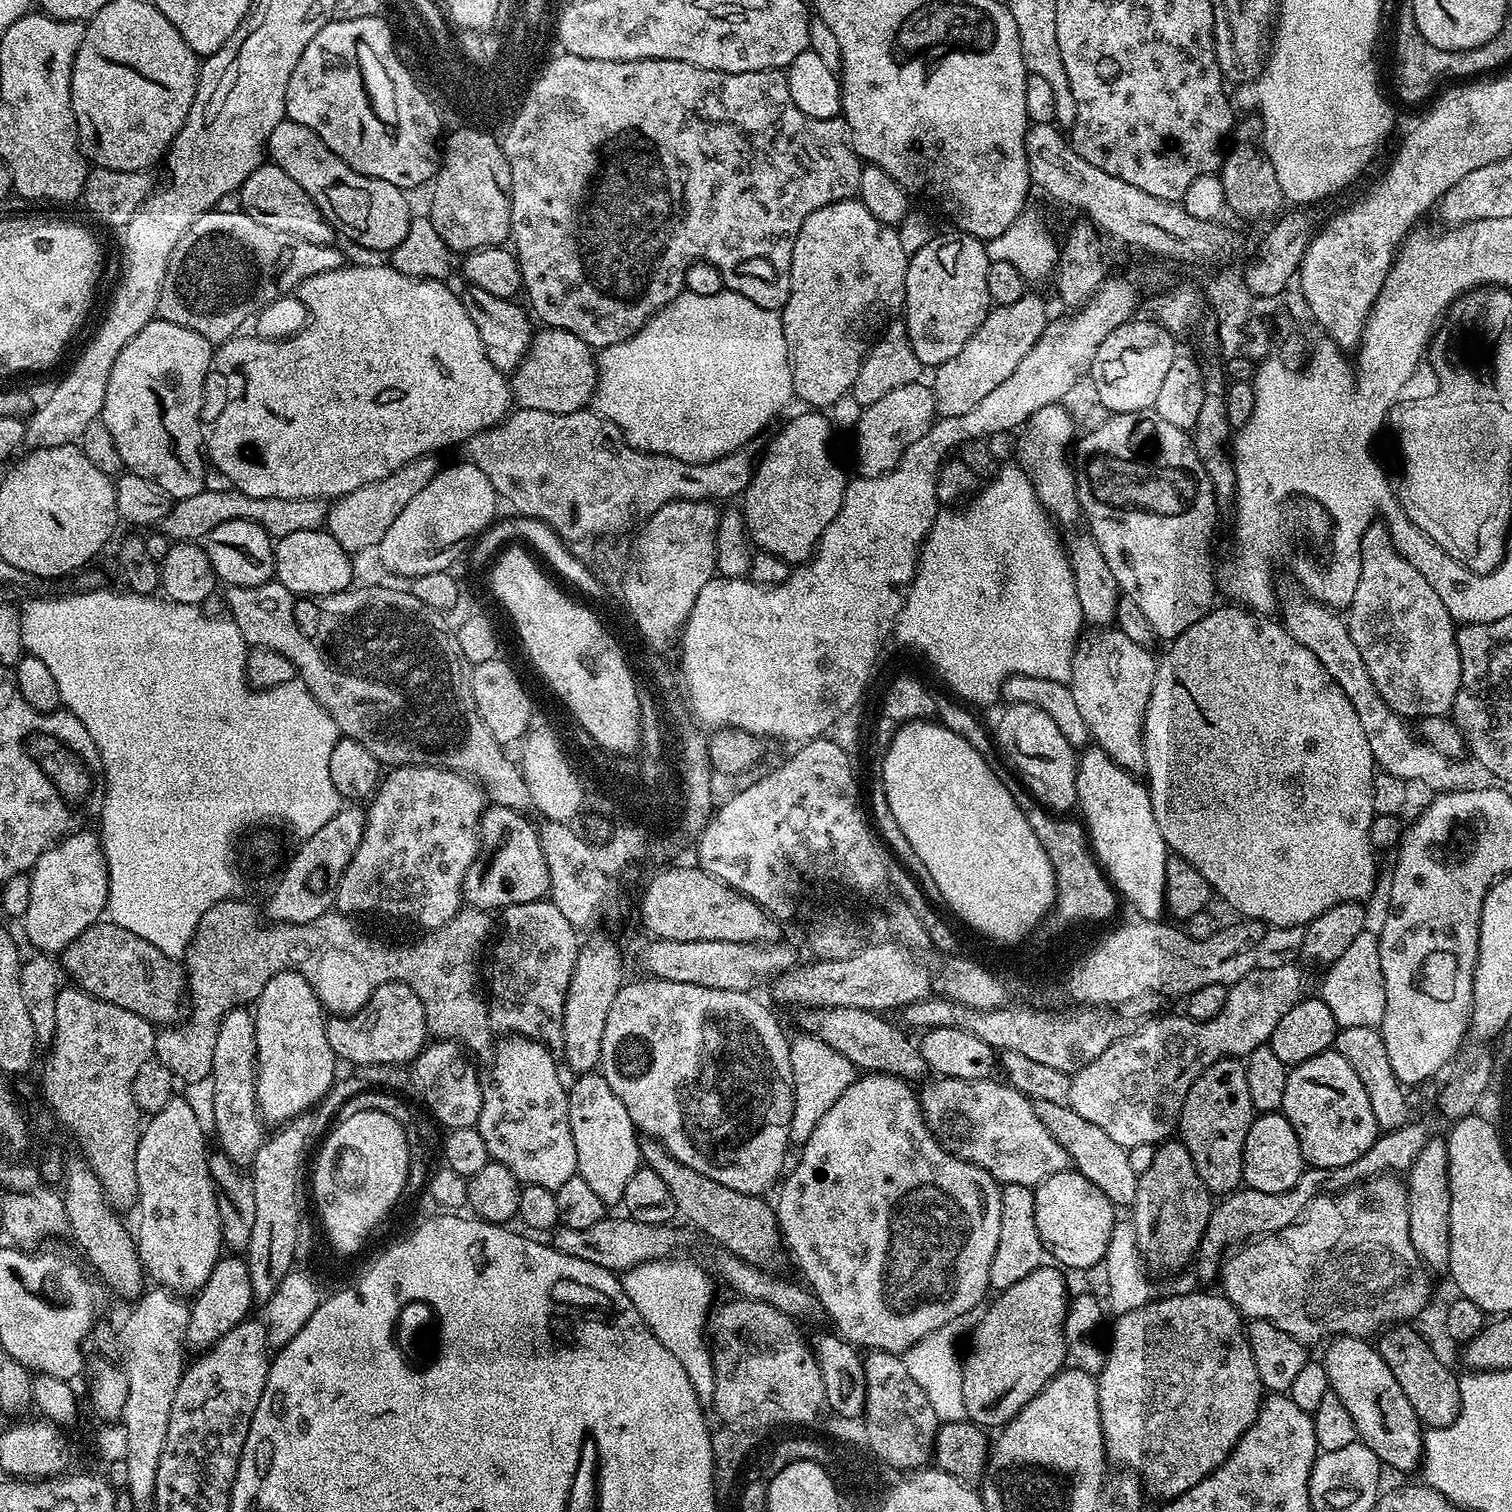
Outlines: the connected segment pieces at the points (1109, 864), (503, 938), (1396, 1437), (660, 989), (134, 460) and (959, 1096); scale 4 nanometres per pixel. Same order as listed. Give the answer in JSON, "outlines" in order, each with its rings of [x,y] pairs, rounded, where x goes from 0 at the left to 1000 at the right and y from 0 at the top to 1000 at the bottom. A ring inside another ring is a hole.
{"outlines":[[[[720,493],[714,498],[712,503],[712,528],[713,537],[715,537],[718,546],[721,560],[728,572],[730,575],[736,588],[741,593],[746,595],[751,605],[755,608],[767,608],[771,605],[770,589],[771,587],[771,571],[774,565],[772,558],[769,554],[769,549],[766,549],[766,544],[763,541],[763,533],[759,524],[759,518],[746,511],[739,504],[731,499],[731,496]]],[[[364,594],[339,598],[330,606],[328,625],[327,622],[324,627],[325,646],[321,648],[323,681],[356,688],[365,694],[370,694],[373,663],[385,624],[384,620],[381,620],[382,615]]],[[[884,884],[878,890],[874,897],[878,917],[893,933],[899,954],[909,959],[913,969],[919,968],[923,974],[937,973],[942,962],[942,947],[933,925],[927,922],[927,917],[925,917],[919,903],[904,886],[899,884]]],[[[425,647],[410,651],[406,660],[406,665],[401,671],[401,679],[398,681],[398,693],[396,708],[401,713],[403,721],[409,725],[414,737],[417,737],[419,743],[427,752],[431,752],[457,774],[460,774],[467,779],[471,779],[478,784],[490,788],[491,790],[502,791],[507,789],[511,782],[517,780],[519,772],[519,764],[522,760],[522,742],[525,737],[525,721],[524,720],[524,706],[522,705],[522,688],[519,686],[516,675],[497,655],[475,655],[470,652],[459,652],[456,649],[443,649],[433,647]]],[[[104,210],[81,229],[81,234],[78,234],[75,245],[73,245],[73,253],[70,253],[70,266],[65,278],[75,289],[83,310],[88,315],[102,319],[114,331],[128,329],[136,323],[136,286],[132,284],[132,272],[135,270],[135,253],[141,243],[142,228],[138,225],[123,216]]],[[[623,712],[616,713],[608,720],[608,733],[611,735],[611,741],[616,747],[616,751],[631,765],[652,774],[662,784],[675,783],[685,786],[692,779],[700,775],[706,775],[708,768],[705,761],[694,753],[694,747],[687,742],[684,737],[684,729],[677,725],[673,720],[666,716],[661,717],[659,713],[653,714],[634,714]]]]}

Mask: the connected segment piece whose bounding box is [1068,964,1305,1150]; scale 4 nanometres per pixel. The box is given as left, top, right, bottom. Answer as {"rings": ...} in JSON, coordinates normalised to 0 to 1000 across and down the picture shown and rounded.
{"rings":[[[851,638],[851,639],[845,639],[843,642],[830,640],[827,644],[824,644],[819,649],[812,653],[811,663],[808,665],[808,668],[806,668],[806,671],[803,673],[800,675],[788,675],[784,671],[780,671],[780,672],[767,672],[765,675],[758,675],[755,680],[754,678],[749,679],[749,682],[742,687],[739,687],[739,689],[737,689],[732,692],[724,702],[721,702],[721,704],[716,706],[716,708],[709,712],[707,732],[709,732],[712,736],[715,737],[716,739],[718,739],[720,742],[723,742],[724,744],[728,745],[731,750],[733,750],[734,753],[737,753],[738,755],[741,756],[745,761],[753,757],[757,757],[758,756],[764,758],[767,757],[778,748],[780,742],[780,735],[784,729],[784,724],[787,721],[787,718],[790,718],[792,713],[803,702],[810,700],[825,700],[830,693],[839,690],[843,684],[843,679],[845,679],[845,676],[848,676],[848,671],[851,671],[851,668],[855,667],[862,658],[862,643],[860,641],[860,639]]]}

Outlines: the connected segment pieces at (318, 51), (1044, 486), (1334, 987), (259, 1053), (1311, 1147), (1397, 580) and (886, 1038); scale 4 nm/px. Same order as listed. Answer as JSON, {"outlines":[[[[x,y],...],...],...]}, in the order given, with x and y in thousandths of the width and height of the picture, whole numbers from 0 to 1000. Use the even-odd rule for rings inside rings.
{"outlines":[[[[251,11],[220,12],[216,18],[210,20],[210,22],[208,22],[205,30],[200,33],[200,38],[197,38],[194,49],[192,49],[188,76],[208,86],[208,89],[210,89],[210,91],[213,91],[213,94],[216,94],[216,97],[226,104],[226,107],[237,112],[237,115],[258,120],[268,126],[275,124],[277,122],[282,122],[288,118],[292,105],[290,100],[292,75],[276,61],[267,45],[262,42],[259,32],[257,32],[254,13]]],[[[702,267],[689,269],[689,271],[687,271],[680,276],[677,286],[677,289],[672,294],[672,302],[675,304],[673,305],[674,309],[680,314],[680,318],[683,319],[690,338],[701,348],[715,346],[716,339],[712,326],[712,313],[708,306],[708,297],[710,294],[710,282],[708,274]]],[[[903,615],[888,628],[886,633],[878,638],[876,649],[873,651],[872,661],[880,665],[884,681],[893,679],[903,679],[912,681],[917,671],[917,652],[914,647],[914,634],[913,633],[913,620],[909,616]]],[[[185,643],[168,662],[168,671],[169,728],[173,741],[185,745],[206,734],[222,714],[224,702],[216,687],[216,667],[200,644]]],[[[883,694],[853,706],[848,735],[853,745],[856,745],[863,771],[869,772],[884,772],[901,766],[909,758],[911,751],[909,734],[906,734],[906,726],[903,726],[903,718],[896,710],[896,705]]],[[[910,345],[900,351],[899,364],[899,381],[890,403],[890,412],[906,450],[911,459],[926,474],[956,474],[960,470],[966,453],[966,433],[964,433],[962,410],[946,385],[924,366],[916,346]]],[[[549,666],[531,667],[529,675],[532,682],[539,684],[543,690],[554,694],[570,709],[585,709],[603,716],[610,715],[615,710],[614,703],[610,700],[608,691],[598,685],[599,682],[585,675],[585,672],[571,667]]]]}

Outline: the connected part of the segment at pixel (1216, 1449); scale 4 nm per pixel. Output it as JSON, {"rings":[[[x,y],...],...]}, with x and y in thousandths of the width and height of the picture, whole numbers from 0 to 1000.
{"rings":[[[778,854],[775,857],[763,858],[758,864],[753,864],[747,868],[741,868],[737,871],[738,876],[735,878],[735,890],[731,892],[730,903],[727,910],[725,911],[726,919],[726,933],[728,933],[728,942],[730,949],[730,960],[732,965],[738,968],[744,968],[749,974],[752,974],[757,978],[759,987],[762,989],[768,989],[768,993],[772,993],[780,989],[787,983],[792,983],[795,978],[798,978],[816,959],[816,956],[821,950],[823,946],[829,940],[833,935],[833,929],[837,923],[836,915],[832,911],[832,903],[829,903],[829,897],[827,896],[827,888],[824,880],[823,871],[808,856],[804,857],[802,854]]]}

